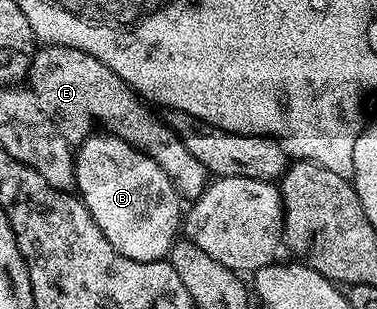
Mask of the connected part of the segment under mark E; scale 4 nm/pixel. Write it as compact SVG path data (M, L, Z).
M41 45L29 65L27 85L39 107L54 120L60 134L71 146L80 145L90 136L89 120L98 121L104 132L113 133L155 159L155 163L167 171L182 198L196 199L205 190L207 172L203 163L188 153L175 131L160 116L157 118L149 110L152 108L142 100L137 90L115 75L115 71L99 63L95 55L87 55L87 51L75 47Z

